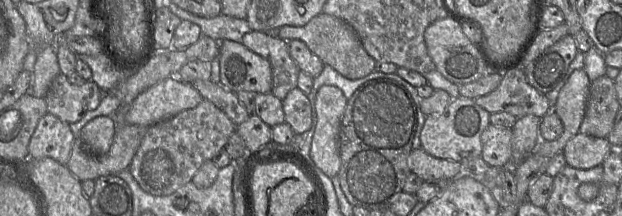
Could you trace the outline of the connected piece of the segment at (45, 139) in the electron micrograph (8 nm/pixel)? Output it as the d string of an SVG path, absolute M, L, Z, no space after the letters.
M46 113L38 121L30 138L29 159L39 160L47 157L66 165L74 139L75 136L68 123Z

